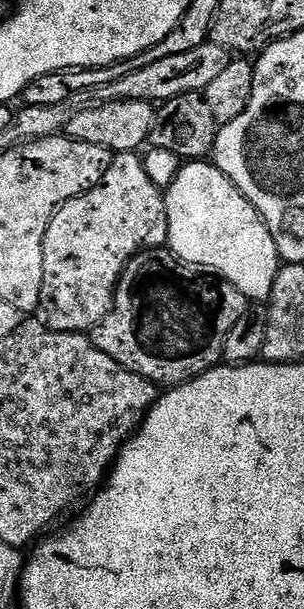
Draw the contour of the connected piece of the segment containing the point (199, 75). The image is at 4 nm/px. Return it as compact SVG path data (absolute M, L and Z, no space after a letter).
M209 41L200 44L200 48L192 48L192 52L180 52L180 56L164 56L164 60L156 60L152 64L144 64L144 68L136 68L128 72L128 76L119 82L104 84L96 92L99 103L119 102L122 98L140 100L151 104L163 104L170 98L184 93L204 92L224 68L232 61L231 51L220 48L216 43Z

